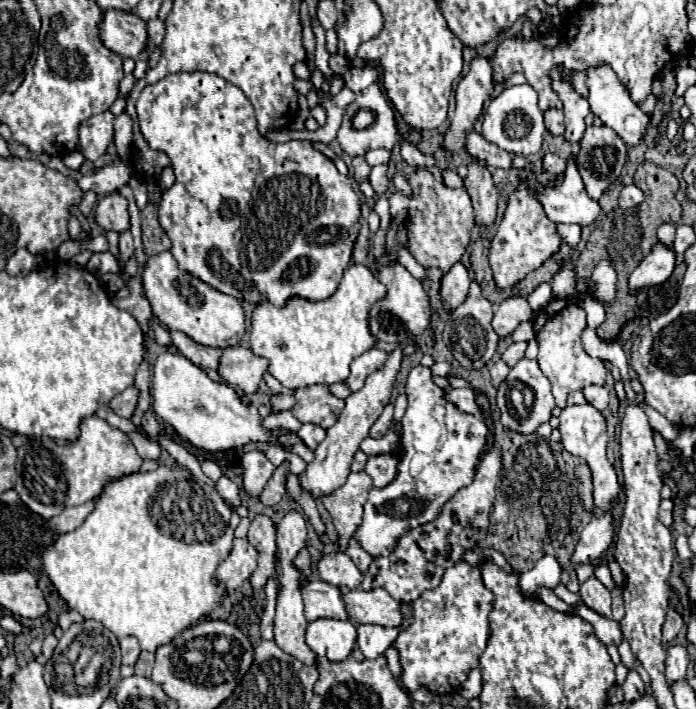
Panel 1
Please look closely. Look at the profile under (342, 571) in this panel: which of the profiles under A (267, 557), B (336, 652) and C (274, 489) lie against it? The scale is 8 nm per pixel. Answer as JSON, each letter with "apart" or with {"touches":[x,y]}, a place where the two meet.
{"A":"apart","B":"apart","C":"apart"}

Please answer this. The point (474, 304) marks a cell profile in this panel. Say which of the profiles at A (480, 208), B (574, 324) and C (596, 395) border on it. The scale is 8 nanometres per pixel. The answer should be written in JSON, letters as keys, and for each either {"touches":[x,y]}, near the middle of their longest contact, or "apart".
{"A":"apart","B":"apart","C":"apart"}

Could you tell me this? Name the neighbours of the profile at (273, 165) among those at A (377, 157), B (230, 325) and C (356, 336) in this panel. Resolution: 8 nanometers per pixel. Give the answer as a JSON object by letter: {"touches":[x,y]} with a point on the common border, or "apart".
{"A":"apart","B":{"touches":[201,279]},"C":{"touches":[302,296]}}

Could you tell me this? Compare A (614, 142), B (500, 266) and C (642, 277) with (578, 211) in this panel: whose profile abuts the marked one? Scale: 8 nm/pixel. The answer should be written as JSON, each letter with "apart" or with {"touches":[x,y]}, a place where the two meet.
{"A":{"touches":[583,184]},"B":{"touches":[541,204]},"C":"apart"}

